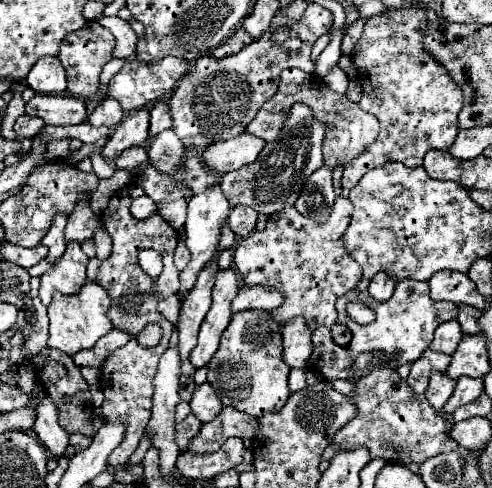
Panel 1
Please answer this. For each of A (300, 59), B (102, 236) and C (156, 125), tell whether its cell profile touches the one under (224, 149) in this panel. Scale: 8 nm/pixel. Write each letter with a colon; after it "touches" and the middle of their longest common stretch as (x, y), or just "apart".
A: touches (222, 141)
B: apart
C: apart

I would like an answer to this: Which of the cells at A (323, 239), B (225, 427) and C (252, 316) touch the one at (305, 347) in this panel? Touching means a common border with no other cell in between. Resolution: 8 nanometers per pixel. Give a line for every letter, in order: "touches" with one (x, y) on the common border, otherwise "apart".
A: touches (305, 321)
B: apart
C: touches (282, 349)

